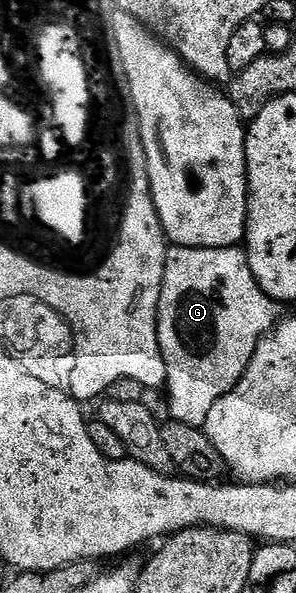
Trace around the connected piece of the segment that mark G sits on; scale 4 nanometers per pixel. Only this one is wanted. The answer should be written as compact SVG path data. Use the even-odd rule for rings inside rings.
M182 245L166 248L163 287L157 304L157 334L167 363L165 385L169 389L168 416L172 420L196 429L204 426L211 407L236 387L255 355L257 344L278 324L277 309L278 302L263 293L255 275L251 275L244 248L235 245L214 249Z

